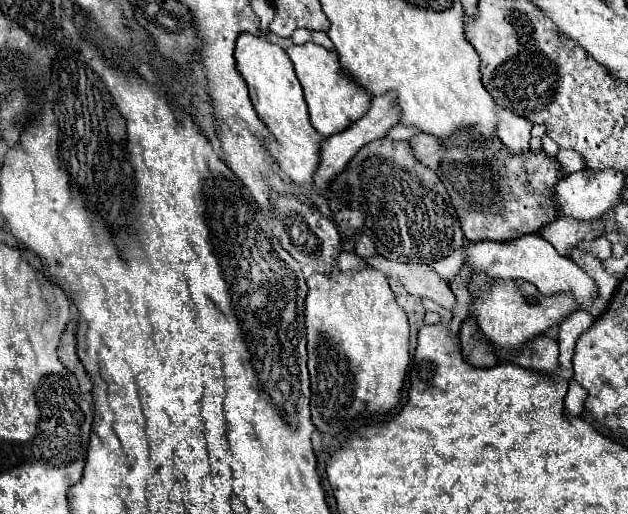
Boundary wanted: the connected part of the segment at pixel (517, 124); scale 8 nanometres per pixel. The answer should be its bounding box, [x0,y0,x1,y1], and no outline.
[497,106,531,152]

